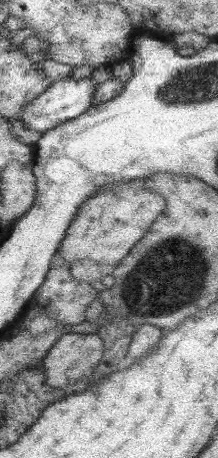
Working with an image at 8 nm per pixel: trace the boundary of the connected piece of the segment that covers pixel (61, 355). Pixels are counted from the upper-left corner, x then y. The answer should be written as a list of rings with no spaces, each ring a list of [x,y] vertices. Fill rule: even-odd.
[[[62,333],[52,345],[50,350],[42,361],[41,367],[46,377],[46,385],[56,387],[65,387],[71,389],[79,386],[84,375],[92,373],[96,367],[102,351],[105,346],[105,338],[97,333],[94,334],[78,334],[78,333]]]

